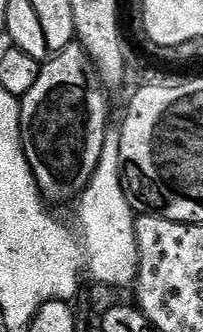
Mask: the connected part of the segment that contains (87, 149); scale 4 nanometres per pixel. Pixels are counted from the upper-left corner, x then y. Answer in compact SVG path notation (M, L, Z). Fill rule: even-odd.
M71 44L48 61L41 67L35 88L20 99L23 152L42 195L72 203L103 161L109 98L96 64L82 45Z

